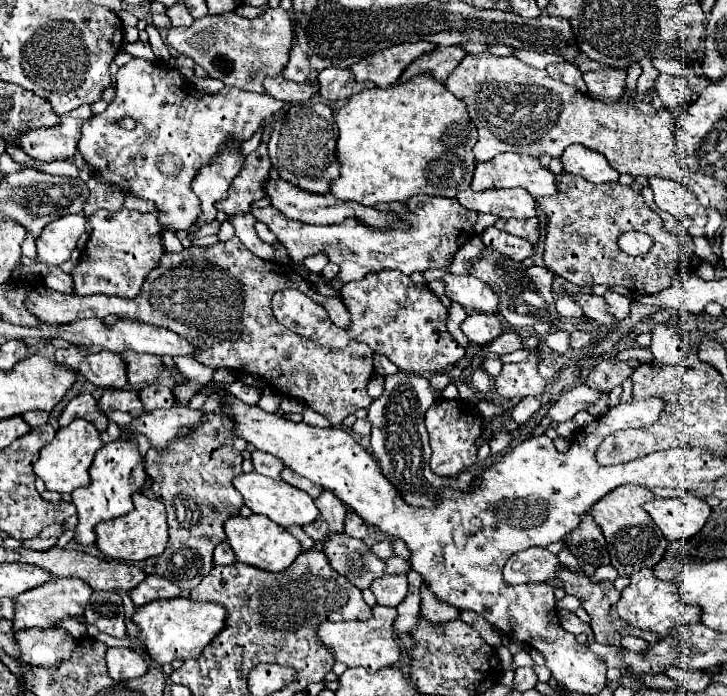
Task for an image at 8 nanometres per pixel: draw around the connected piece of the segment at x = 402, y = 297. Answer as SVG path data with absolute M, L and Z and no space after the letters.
M371 272L363 280L349 282L343 286L343 302L351 314L349 328L355 330L355 340L387 356L399 370L437 374L465 356L465 350L447 330L447 308L443 302L427 284L415 284L403 272Z

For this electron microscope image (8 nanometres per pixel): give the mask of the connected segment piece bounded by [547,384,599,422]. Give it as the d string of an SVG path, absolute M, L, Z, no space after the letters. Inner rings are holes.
M585 384L575 386L575 388L563 392L561 398L551 404L551 408L547 410L547 416L555 422L567 422L579 410L585 410L589 404L593 404L597 398L599 398L599 394L593 388L587 388Z

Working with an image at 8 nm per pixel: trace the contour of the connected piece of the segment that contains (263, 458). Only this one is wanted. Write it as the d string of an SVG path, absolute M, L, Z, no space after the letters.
M255 450L251 454L251 460L255 464L255 470L259 470L261 474L271 476L271 478L281 478L281 472L283 472L285 464L277 456L267 454L267 452L261 452L261 450Z

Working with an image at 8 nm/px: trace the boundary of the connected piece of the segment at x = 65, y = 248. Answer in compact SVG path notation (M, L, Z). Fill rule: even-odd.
M69 214L47 224L41 236L35 240L39 262L61 266L69 260L79 236L85 232L85 214Z

